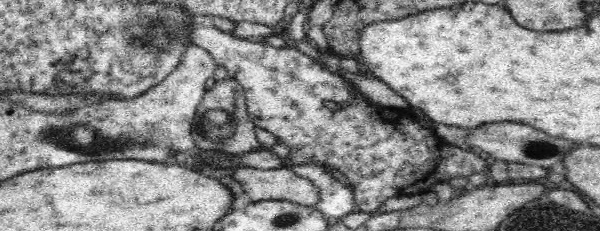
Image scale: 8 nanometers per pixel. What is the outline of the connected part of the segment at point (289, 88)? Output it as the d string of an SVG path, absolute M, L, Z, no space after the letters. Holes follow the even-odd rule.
M192 20L187 25L189 25L189 34L187 34L187 37L189 37L189 44L197 45L207 50L209 54L212 54L216 64L219 66L225 66L230 78L236 80L245 89L249 117L251 117L251 121L253 121L255 126L269 130L271 134L275 134L275 136L279 138L280 142L285 142L285 144L291 148L290 156L287 157L288 164L301 164L301 162L305 162L307 158L314 158L314 160L316 160L316 162L321 166L324 166L325 169L331 168L331 166L337 168L341 174L346 176L349 184L354 190L354 202L356 203L357 210L373 212L373 210L377 210L377 208L379 208L387 198L404 194L414 195L416 193L427 192L427 190L432 190L438 182L448 182L448 180L453 178L453 176L466 177L469 176L469 174L475 174L475 172L483 172L485 166L487 166L485 160L481 159L479 155L477 155L477 152L474 152L473 150L463 150L456 145L451 145L445 140L440 139L435 134L435 131L431 129L431 126L427 125L423 120L417 120L404 109L381 107L369 103L369 101L351 101L349 88L345 85L345 82L341 77L339 77L339 75L335 75L335 73L323 69L319 64L317 64L317 62L314 62L310 57L307 57L307 55L303 54L303 52L297 50L293 46L289 45L284 48L277 48L269 46L265 42L259 43L258 40L239 39L231 33L217 29L217 27L197 25L193 23ZM335 102L340 102L344 107L338 111L333 110L330 104Z

